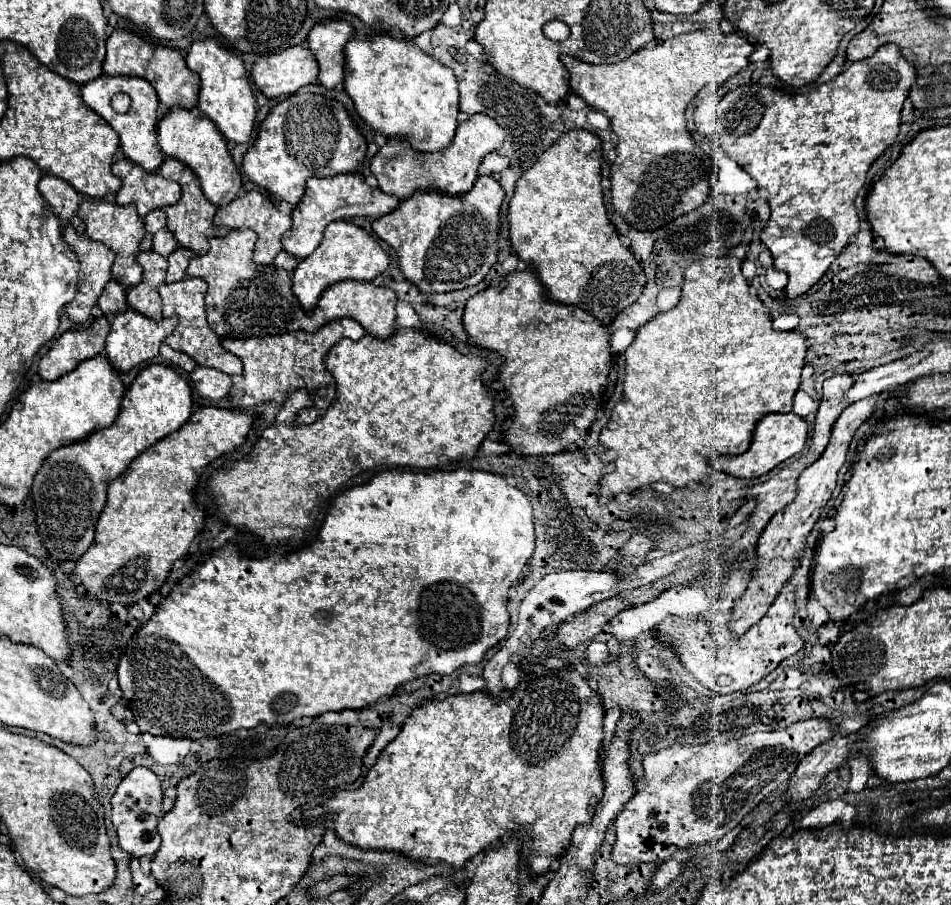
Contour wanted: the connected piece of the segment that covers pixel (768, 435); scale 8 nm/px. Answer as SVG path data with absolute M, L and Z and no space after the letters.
M790 412L790 414L768 414L758 422L754 440L744 454L740 454L740 456L718 456L710 464L716 470L726 472L726 474L736 476L736 478L748 478L748 480L760 478L762 474L768 474L772 468L776 468L780 462L788 460L790 456L800 454L806 446L806 440L808 440L806 420L802 420L794 412Z

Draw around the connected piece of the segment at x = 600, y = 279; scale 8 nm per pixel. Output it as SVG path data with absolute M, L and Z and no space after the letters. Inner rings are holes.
M584 128L566 132L562 140L556 140L530 170L526 170L514 188L514 196L508 208L510 240L520 260L530 262L548 290L548 296L562 304L578 306L596 318L616 316L626 306L634 304L642 294L646 276L634 254L620 242L618 230L608 218L604 206L604 192L600 186L602 172L602 140Z

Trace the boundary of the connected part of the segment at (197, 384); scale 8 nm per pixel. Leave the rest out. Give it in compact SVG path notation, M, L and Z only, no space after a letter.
M196 366L196 370L190 374L194 388L208 400L220 400L224 398L230 388L232 388L232 380L228 374L216 370L216 368L204 368L204 366Z

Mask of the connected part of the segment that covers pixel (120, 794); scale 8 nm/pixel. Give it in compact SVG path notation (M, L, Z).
M134 768L116 788L112 796L112 824L118 832L120 848L132 856L154 856L160 848L156 824L162 816L162 788L160 780L148 768Z

